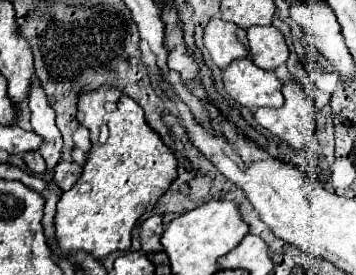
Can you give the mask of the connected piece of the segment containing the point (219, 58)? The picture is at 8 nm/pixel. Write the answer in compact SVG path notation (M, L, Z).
M214 17L204 29L204 45L210 51L216 67L226 69L230 61L248 57L248 39L246 31L234 23L226 23L220 17Z

